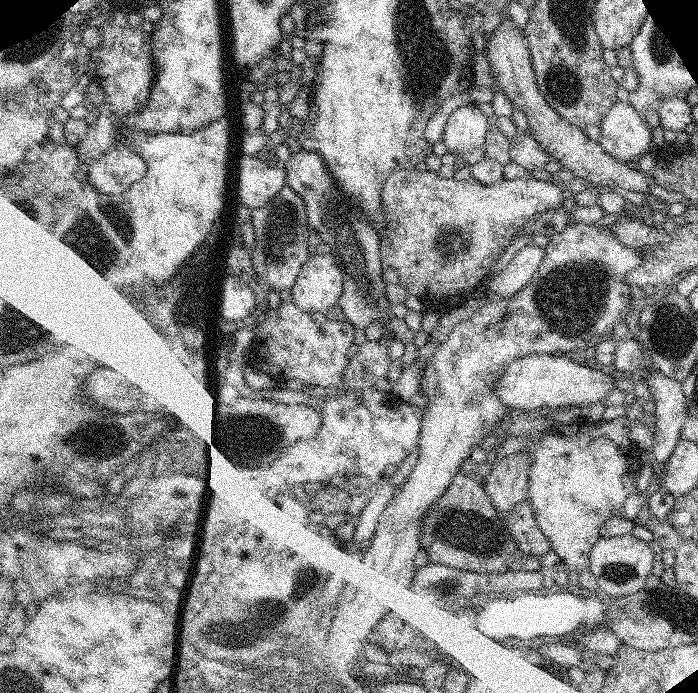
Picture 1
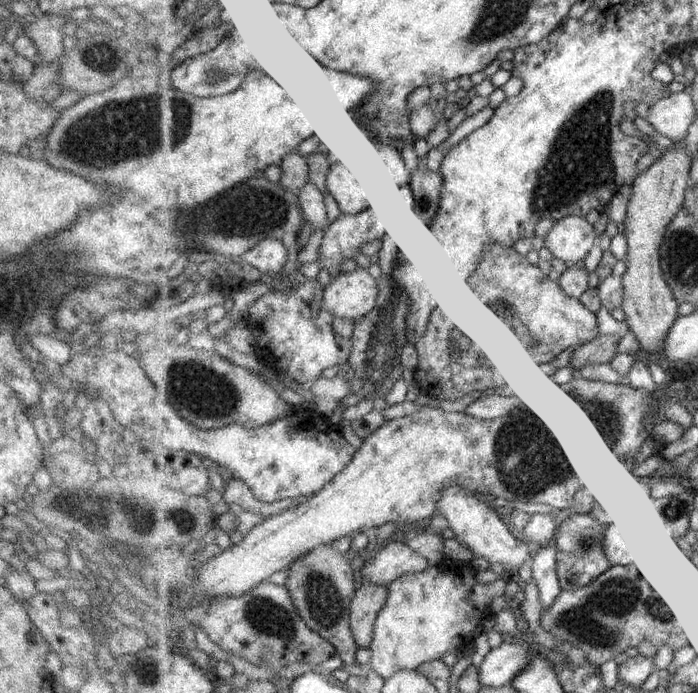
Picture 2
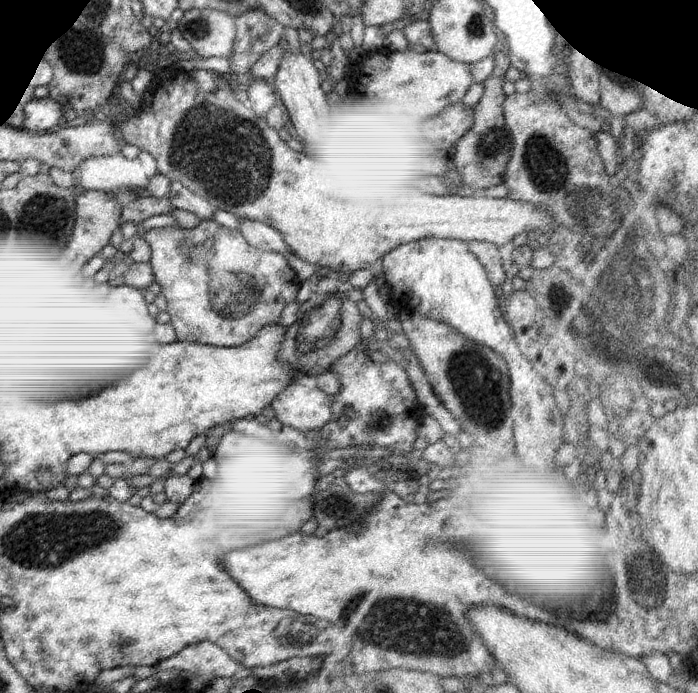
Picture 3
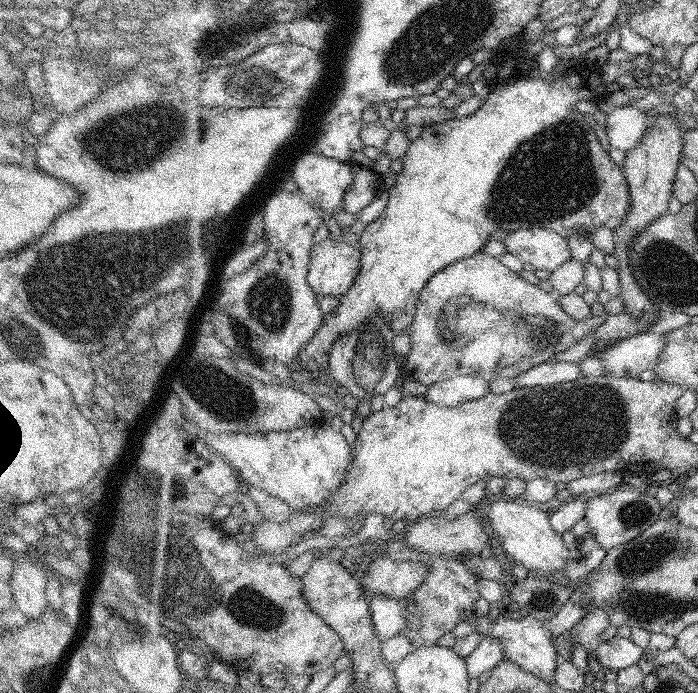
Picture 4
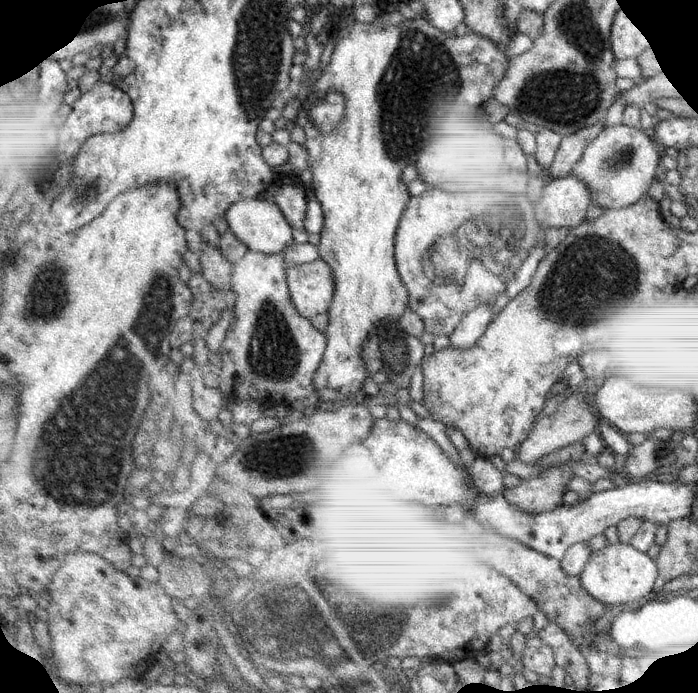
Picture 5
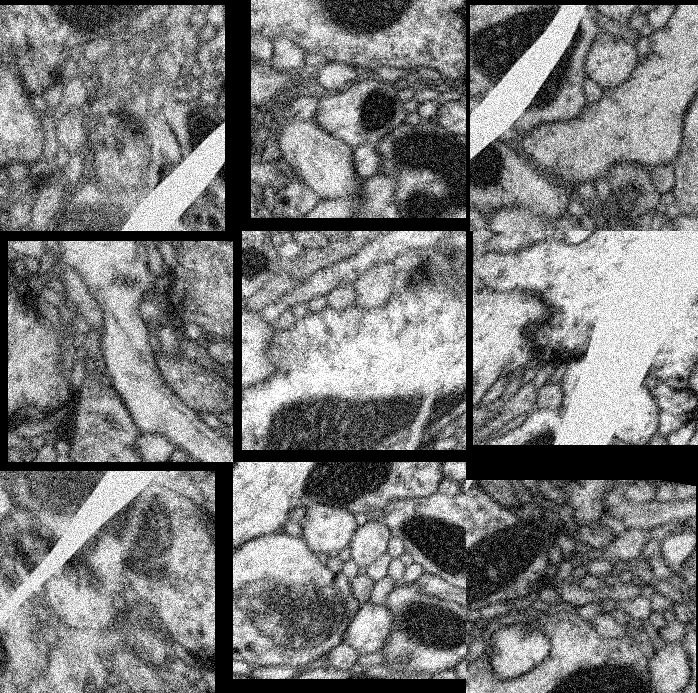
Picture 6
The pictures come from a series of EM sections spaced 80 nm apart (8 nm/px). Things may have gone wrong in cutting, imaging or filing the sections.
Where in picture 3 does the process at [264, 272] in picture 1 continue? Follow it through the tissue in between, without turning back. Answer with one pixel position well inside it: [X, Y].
[232, 442]

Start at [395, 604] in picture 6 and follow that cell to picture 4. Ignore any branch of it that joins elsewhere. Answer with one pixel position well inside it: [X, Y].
[694, 354]

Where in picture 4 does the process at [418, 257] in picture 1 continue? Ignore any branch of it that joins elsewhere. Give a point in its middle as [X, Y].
[482, 319]

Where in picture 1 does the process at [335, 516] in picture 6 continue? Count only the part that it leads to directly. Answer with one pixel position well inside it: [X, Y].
[466, 130]

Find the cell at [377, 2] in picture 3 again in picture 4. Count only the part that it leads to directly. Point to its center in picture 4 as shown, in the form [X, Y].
[491, 653]

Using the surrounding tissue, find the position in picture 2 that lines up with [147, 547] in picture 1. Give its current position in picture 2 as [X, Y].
[61, 391]

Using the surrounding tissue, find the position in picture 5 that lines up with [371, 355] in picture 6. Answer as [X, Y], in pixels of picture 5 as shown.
[50, 353]

